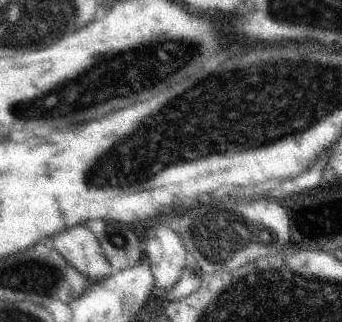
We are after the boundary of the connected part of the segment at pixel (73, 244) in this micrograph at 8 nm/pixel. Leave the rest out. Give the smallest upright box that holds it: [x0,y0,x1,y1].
[52,225,114,283]

